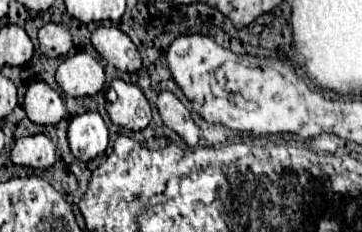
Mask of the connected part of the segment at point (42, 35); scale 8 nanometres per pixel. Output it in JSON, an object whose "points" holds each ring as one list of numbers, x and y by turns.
{"points":[[49,22,38,31,40,49,46,57,62,57,72,49,72,35,62,25]]}

